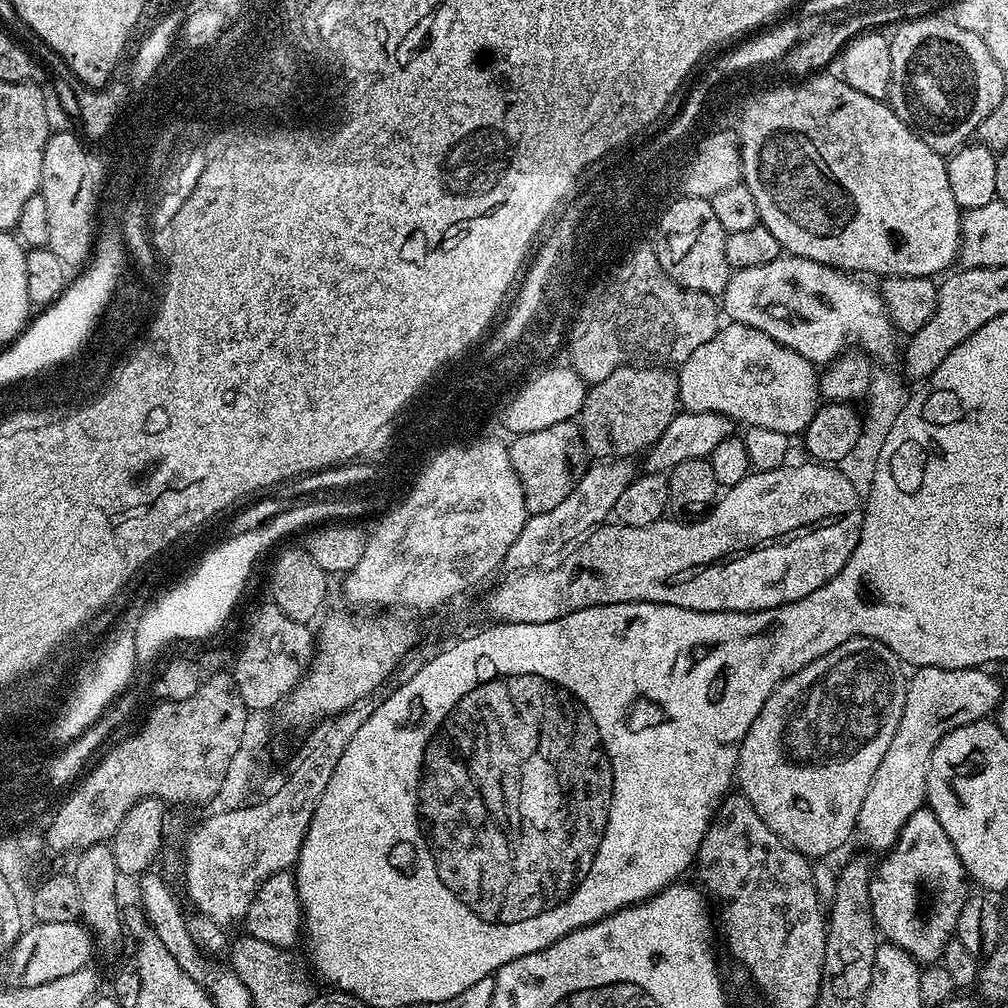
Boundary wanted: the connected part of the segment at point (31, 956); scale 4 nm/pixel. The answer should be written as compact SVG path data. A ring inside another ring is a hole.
M77 922L33 923L33 928L25 927L19 938L12 943L4 964L4 976L13 988L42 986L44 982L54 982L56 978L66 978L74 970L89 967L88 960L94 953L94 940L87 927Z

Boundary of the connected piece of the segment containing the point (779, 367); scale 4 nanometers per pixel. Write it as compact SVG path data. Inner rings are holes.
M731 322L725 323L719 329L715 336L706 341L702 346L698 346L692 351L690 356L686 358L684 363L681 363L678 368L678 383L680 385L679 403L683 405L689 412L717 412L723 416L728 416L734 422L740 420L744 426L753 428L765 428L766 430L778 430L779 432L787 432L789 434L803 433L809 422L812 420L812 415L815 414L818 407L818 372L813 361L808 360L802 354L798 354L787 343L779 344L779 339L776 336L767 336L765 332L759 332L757 328L751 328L745 324L734 324Z

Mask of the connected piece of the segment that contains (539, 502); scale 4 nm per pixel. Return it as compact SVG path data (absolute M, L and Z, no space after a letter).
M571 420L554 422L554 426L546 426L546 430L521 432L513 440L516 441L511 441L508 458L512 461L518 486L524 491L529 513L537 516L546 510L554 510L554 506L558 506L558 502L563 502L566 494L574 490L581 474L590 464L579 423Z

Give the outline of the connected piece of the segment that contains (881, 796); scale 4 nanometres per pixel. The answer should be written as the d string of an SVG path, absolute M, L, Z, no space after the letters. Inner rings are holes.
M916 668L913 676L909 675L904 690L902 718L898 722L898 730L894 730L894 738L886 750L882 762L878 762L878 770L874 770L874 778L870 781L870 790L866 790L866 798L862 798L862 810L858 810L855 835L872 852L887 854L896 847L896 840L902 834L906 822L917 810L925 807L928 799L928 763L934 746L950 730L975 720L991 717L995 713L1002 689L999 679L992 676L991 671L979 668Z

